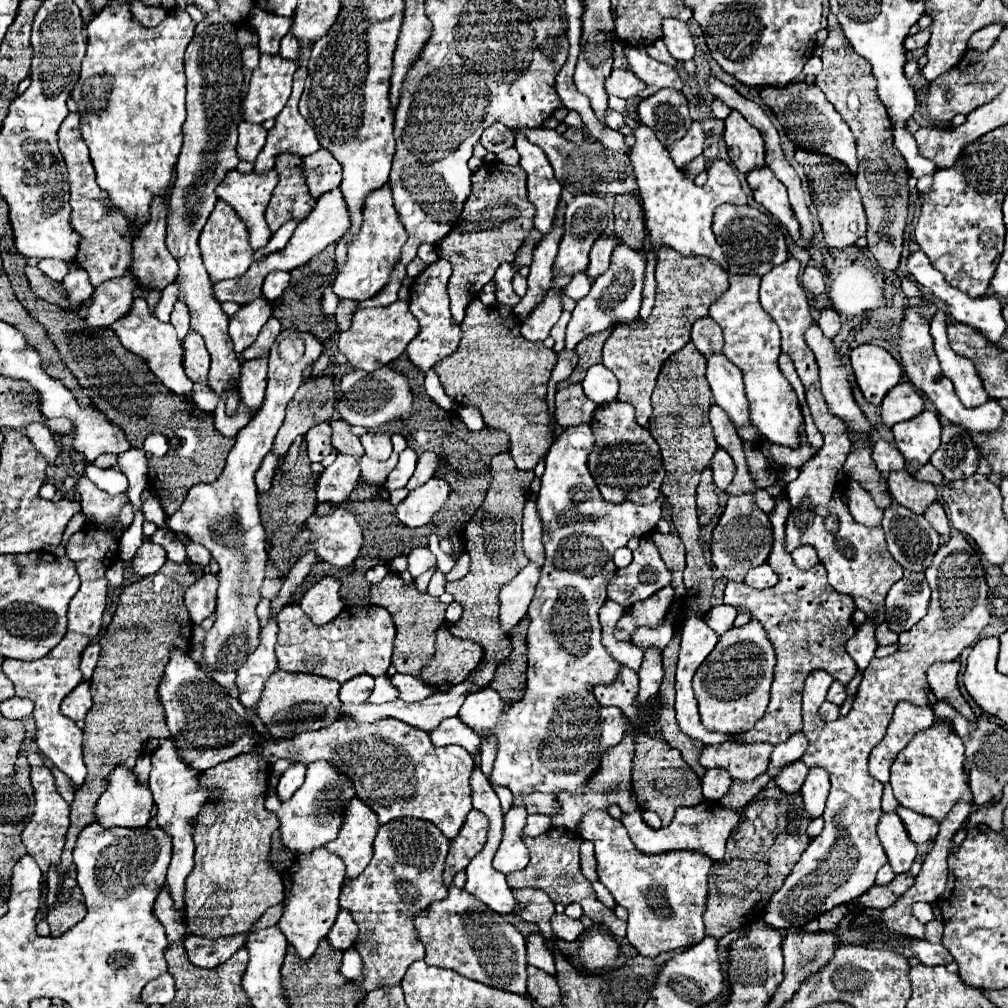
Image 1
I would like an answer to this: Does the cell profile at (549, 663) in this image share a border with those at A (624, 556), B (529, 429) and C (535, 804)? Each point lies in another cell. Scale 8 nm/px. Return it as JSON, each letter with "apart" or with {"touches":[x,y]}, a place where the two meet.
{"A":{"touches":[613,554]},"B":{"touches":[550,445]},"C":{"touches":[534,791]}}

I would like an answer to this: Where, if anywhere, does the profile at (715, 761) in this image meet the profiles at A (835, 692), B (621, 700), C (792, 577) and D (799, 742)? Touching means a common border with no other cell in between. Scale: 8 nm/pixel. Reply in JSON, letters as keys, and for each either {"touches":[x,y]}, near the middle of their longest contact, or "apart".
{"A":"apart","B":"apart","C":{"touches":[752,742]},"D":{"touches":[769,758]}}

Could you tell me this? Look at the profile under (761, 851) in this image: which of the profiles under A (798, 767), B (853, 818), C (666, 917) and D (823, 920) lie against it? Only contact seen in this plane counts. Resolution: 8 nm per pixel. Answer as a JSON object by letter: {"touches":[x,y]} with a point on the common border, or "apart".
{"A":{"touches":[783,790]},"B":{"touches":[785,879]},"C":{"touches":[707,898]},"D":"apart"}

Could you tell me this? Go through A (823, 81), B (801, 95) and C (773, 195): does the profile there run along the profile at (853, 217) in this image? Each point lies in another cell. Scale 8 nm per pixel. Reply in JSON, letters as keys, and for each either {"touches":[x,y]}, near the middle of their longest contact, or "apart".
{"A":{"touches":[861,203]},"B":{"touches":[830,156]},"C":"apart"}

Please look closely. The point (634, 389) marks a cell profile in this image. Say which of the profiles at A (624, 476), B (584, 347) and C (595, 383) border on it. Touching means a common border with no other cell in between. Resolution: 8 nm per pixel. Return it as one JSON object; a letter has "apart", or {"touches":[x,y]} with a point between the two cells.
{"A":{"touches":[634,412]},"B":{"touches":[603,346]},"C":{"touches":[615,377]}}

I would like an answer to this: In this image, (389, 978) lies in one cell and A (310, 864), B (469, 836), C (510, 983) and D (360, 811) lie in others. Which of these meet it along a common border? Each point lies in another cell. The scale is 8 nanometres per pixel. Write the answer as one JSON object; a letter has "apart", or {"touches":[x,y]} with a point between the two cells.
{"A":{"touches":[339,895]},"B":{"touches":[444,865]},"C":{"touches":[418,913]},"D":{"touches":[370,859]}}

